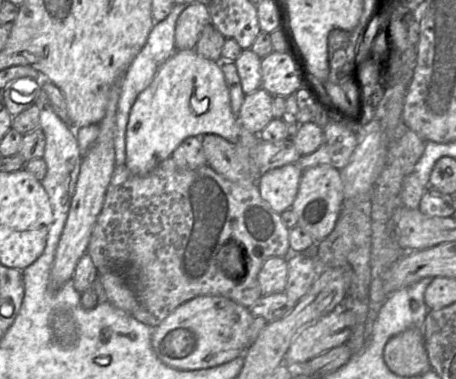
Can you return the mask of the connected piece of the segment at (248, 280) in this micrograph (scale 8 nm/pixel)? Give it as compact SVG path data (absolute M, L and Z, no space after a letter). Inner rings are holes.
M170 156L160 162L153 170L146 175L136 175L132 173L125 164L115 166L110 183L108 185L102 210L97 218L96 224L92 230L91 239L87 252L99 274L107 272L117 272L131 286L136 293L138 306L132 313L132 316L140 322L156 328L165 320L177 307L185 302L201 295L217 295L227 297L238 304L250 308L260 297L262 297L258 275L263 263L270 257L285 257L289 255L289 232L282 222L281 215L276 213L270 205L263 200L260 195L257 184L238 184L232 182L218 174L210 165L205 164L196 169L182 169ZM229 241L235 241L243 249L244 271L240 280L229 277L221 268L218 262L218 252L221 247Z

